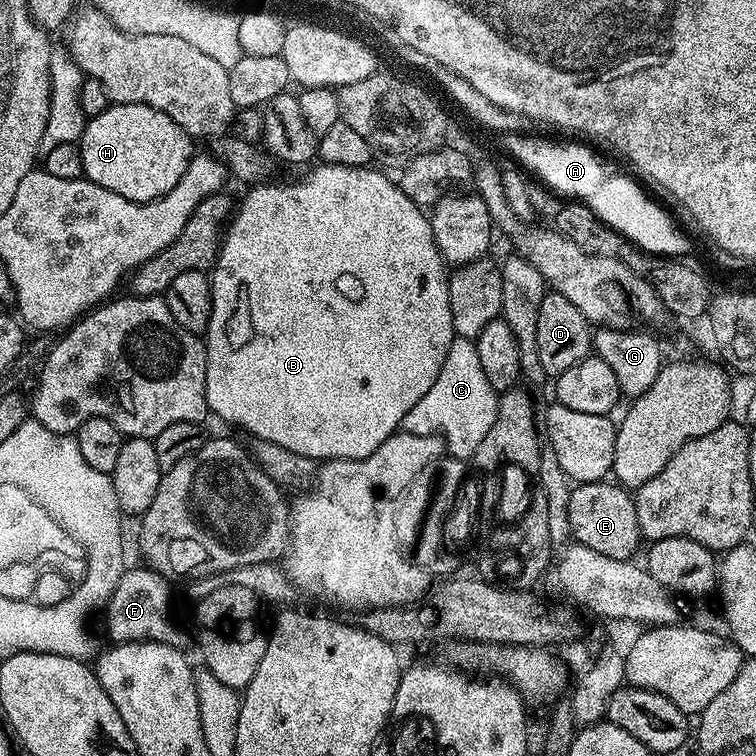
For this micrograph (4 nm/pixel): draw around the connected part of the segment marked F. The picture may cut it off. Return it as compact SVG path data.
M147 566L129 567L118 578L114 594L110 594L103 609L104 628L108 631L109 641L129 644L131 640L153 640L159 644L169 644L183 649L188 636L176 625L176 616L172 613L172 588L167 579Z

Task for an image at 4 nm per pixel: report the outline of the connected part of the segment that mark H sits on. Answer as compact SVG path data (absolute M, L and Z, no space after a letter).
M109 103L105 112L91 117L84 125L84 132L79 138L83 179L94 182L106 190L114 190L114 194L122 194L122 198L145 204L165 196L186 174L186 166L194 155L194 140L172 118L160 110L148 105Z

